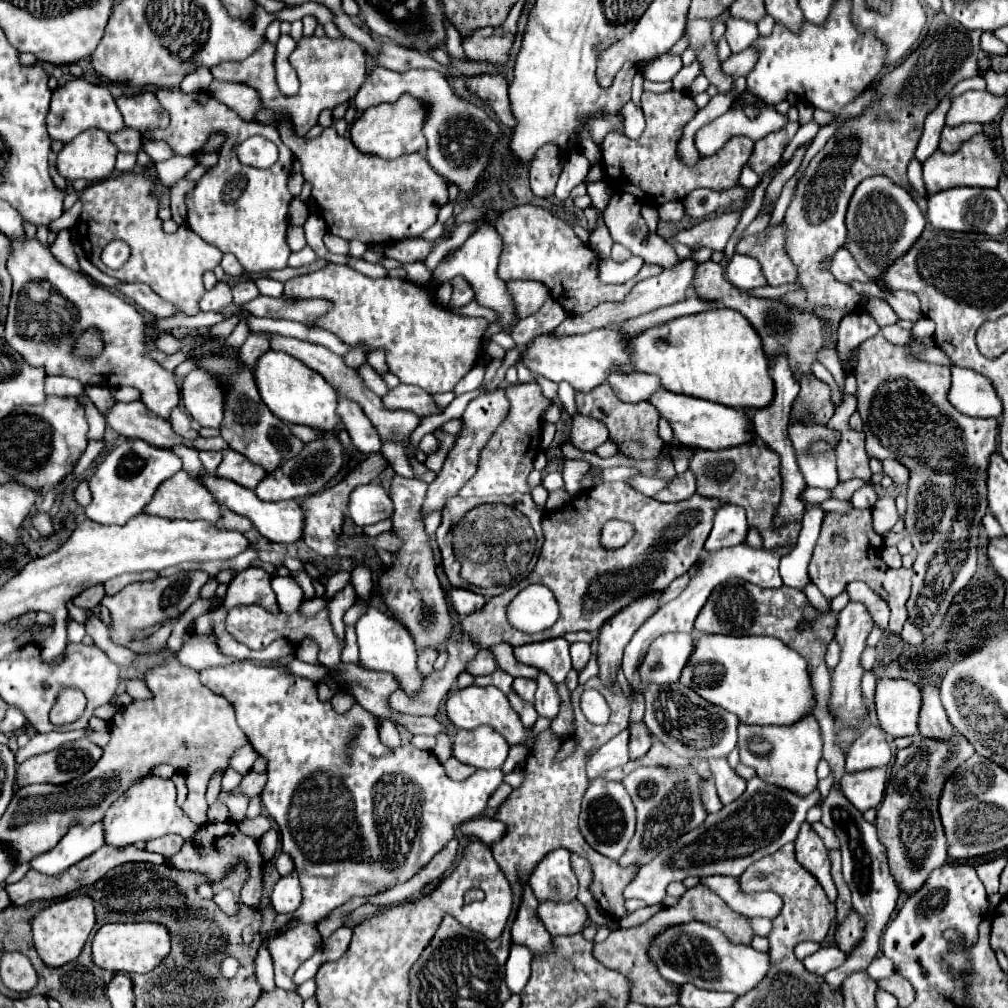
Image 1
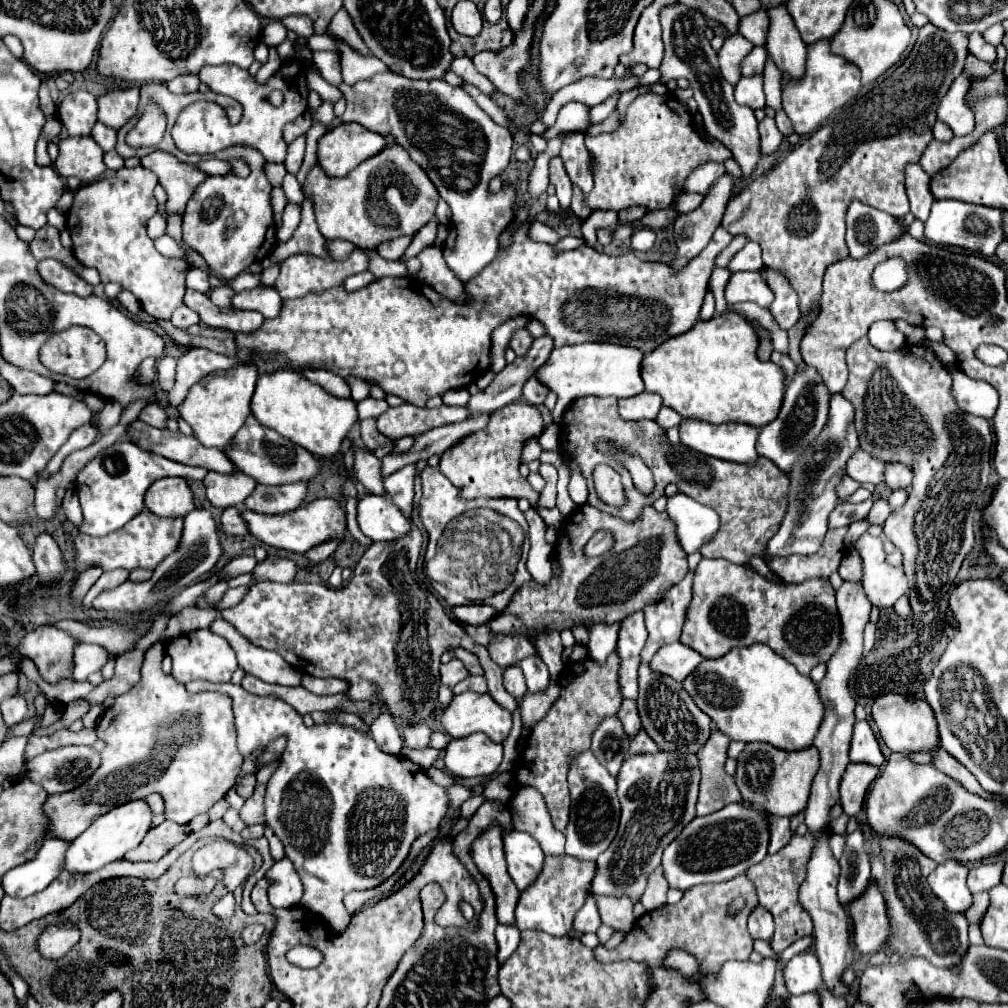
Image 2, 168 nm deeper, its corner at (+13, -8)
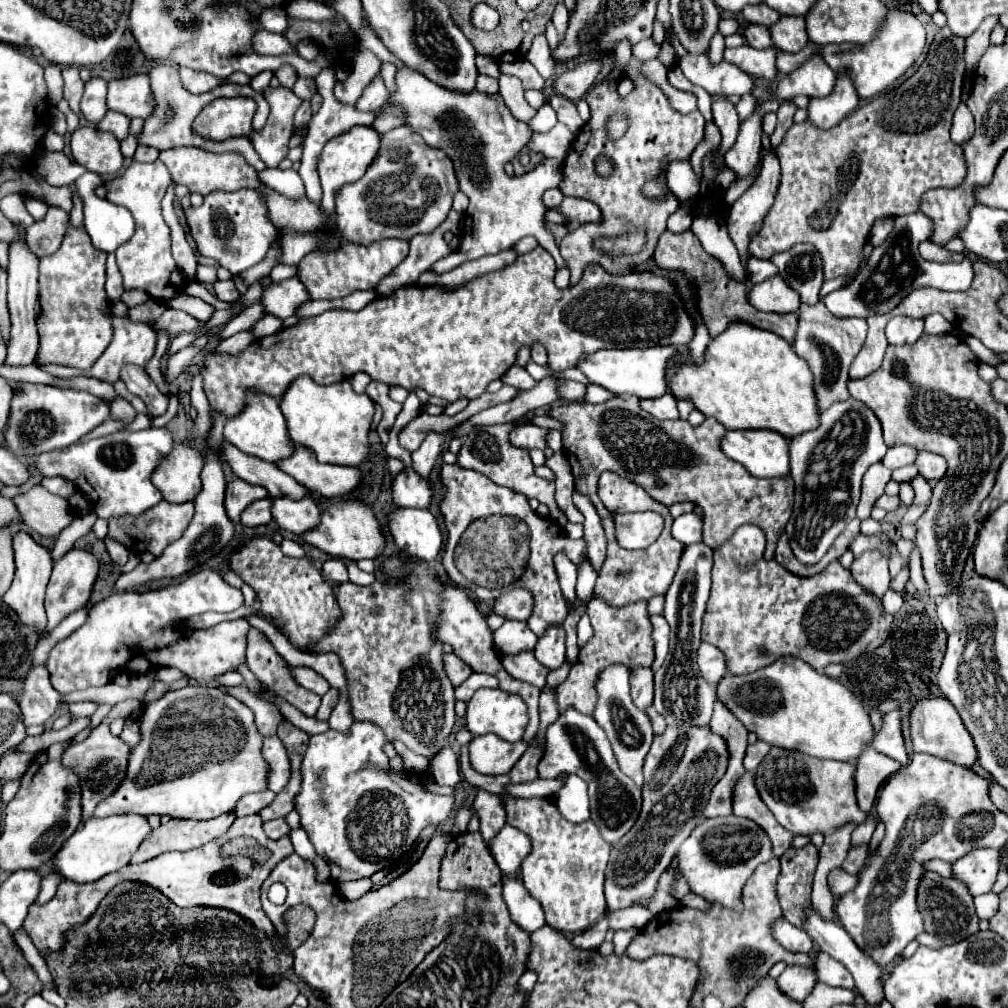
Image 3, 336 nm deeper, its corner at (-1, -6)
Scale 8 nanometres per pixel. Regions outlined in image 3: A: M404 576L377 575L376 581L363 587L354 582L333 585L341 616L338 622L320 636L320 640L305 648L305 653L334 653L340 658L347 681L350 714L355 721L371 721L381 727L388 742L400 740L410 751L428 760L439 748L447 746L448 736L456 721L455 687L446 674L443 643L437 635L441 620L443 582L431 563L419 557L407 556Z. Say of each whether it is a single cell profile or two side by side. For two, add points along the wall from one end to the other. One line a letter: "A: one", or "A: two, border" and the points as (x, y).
A: one

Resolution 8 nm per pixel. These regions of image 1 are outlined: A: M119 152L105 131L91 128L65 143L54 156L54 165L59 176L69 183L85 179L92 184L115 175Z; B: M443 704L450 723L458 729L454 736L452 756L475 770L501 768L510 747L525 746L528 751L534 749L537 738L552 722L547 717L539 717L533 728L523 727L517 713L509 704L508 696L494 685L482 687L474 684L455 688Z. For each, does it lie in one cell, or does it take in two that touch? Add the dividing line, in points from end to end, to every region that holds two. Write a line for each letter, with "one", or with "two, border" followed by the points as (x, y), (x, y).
A: one
B: two, border (458, 730), (488, 725), (510, 746)

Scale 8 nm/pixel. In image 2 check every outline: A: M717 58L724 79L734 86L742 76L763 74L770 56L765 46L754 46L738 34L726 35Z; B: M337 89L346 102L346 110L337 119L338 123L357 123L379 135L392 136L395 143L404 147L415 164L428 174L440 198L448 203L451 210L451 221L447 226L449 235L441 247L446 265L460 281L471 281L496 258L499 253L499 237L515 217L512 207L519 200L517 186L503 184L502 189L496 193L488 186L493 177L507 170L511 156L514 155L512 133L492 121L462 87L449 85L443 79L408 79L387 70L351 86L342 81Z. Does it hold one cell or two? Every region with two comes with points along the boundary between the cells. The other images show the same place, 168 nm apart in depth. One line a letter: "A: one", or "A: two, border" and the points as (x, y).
A: two, border (754, 46), (740, 62), (742, 75)
B: one

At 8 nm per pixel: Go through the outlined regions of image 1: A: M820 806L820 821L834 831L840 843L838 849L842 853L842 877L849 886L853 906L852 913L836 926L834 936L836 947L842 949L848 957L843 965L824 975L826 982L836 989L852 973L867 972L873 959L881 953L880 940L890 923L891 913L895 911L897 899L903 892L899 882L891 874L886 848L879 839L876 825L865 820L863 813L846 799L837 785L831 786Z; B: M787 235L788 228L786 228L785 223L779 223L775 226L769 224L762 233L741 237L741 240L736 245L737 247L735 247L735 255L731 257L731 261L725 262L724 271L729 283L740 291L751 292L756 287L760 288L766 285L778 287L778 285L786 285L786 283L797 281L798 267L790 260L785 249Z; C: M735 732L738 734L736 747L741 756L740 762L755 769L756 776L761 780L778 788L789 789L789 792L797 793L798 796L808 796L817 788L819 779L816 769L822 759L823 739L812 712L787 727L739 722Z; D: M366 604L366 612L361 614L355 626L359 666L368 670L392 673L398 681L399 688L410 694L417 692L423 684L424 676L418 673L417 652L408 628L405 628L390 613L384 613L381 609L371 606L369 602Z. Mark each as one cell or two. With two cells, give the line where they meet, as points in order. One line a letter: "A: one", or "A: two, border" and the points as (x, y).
A: two, border (853, 910), (863, 918), (864, 926), (861, 939), (848, 954)
B: two, border (736, 253), (752, 256), (758, 263), (760, 272), (767, 284)
C: one
D: one

